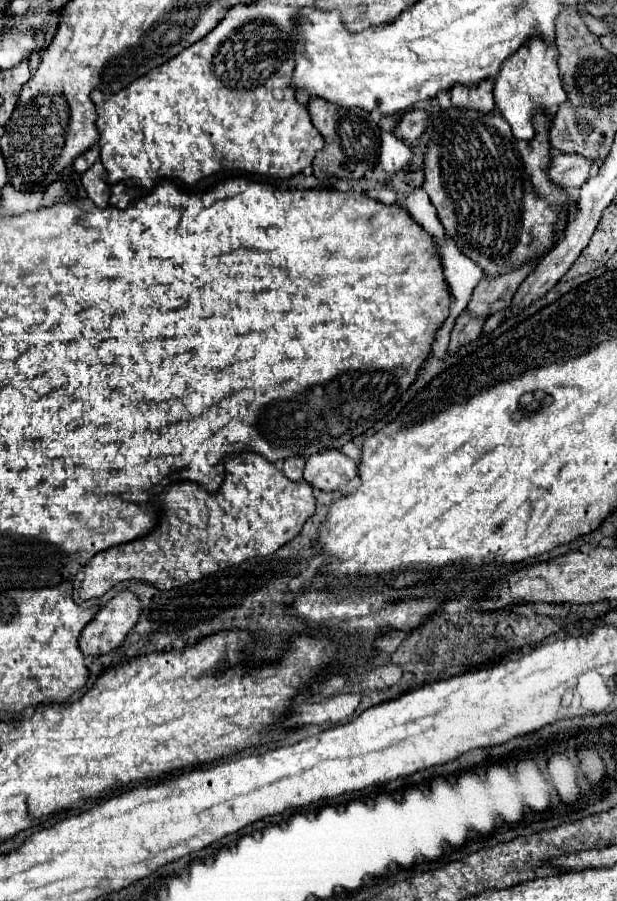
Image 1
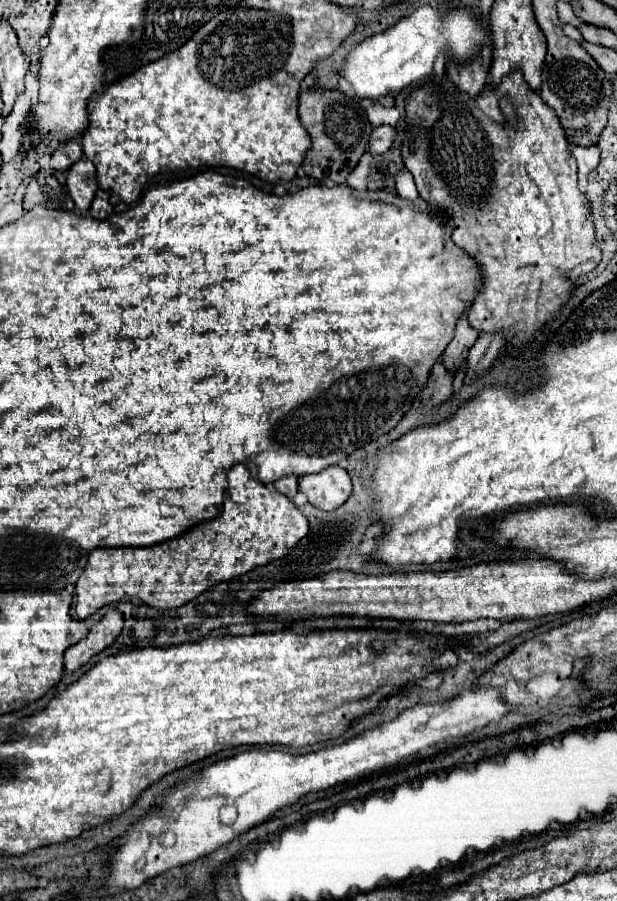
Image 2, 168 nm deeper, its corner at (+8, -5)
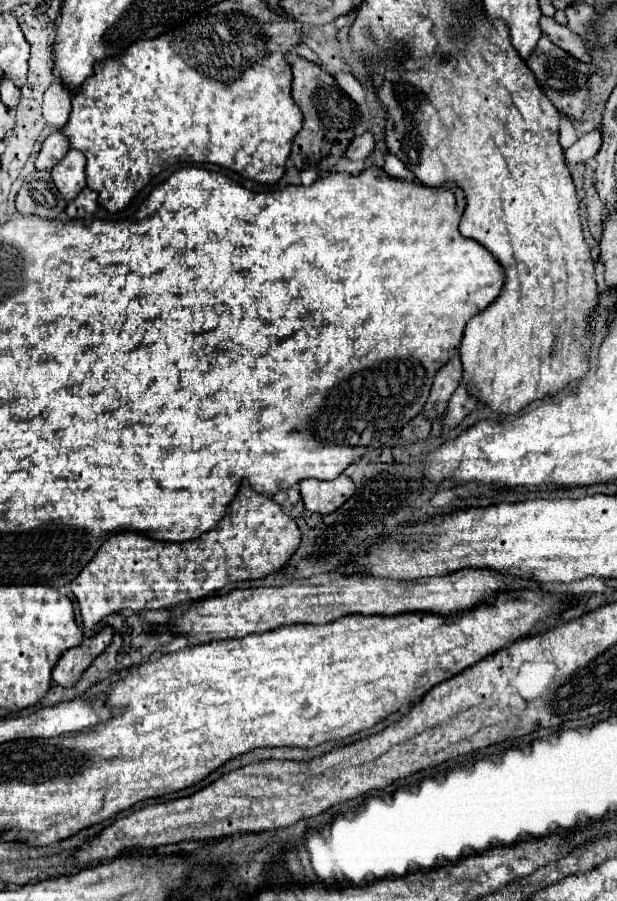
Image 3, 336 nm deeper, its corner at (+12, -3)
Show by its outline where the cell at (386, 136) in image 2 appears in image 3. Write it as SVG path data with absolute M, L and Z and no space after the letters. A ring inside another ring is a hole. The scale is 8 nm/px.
M365 131L365 133L357 135L357 137L351 141L345 157L347 157L347 159L353 159L353 161L355 161L355 159L365 159L365 157L371 155L373 149L375 149L375 137L373 137L371 131Z

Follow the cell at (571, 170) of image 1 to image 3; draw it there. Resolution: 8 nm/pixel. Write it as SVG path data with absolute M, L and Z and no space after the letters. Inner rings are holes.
M591 131L589 135L583 135L577 143L573 143L569 149L565 149L565 159L569 165L587 163L597 155L599 147L601 147L601 133Z

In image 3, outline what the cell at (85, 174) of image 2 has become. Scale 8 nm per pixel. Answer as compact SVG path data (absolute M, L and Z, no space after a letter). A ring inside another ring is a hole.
M71 149L53 169L51 179L65 201L73 201L85 187L85 155Z

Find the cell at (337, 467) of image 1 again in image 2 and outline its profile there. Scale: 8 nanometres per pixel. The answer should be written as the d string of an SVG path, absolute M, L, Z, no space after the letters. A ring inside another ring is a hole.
M339 465L327 467L321 473L303 475L299 479L299 491L307 495L313 507L323 511L335 511L341 507L351 495L351 489L351 477Z

